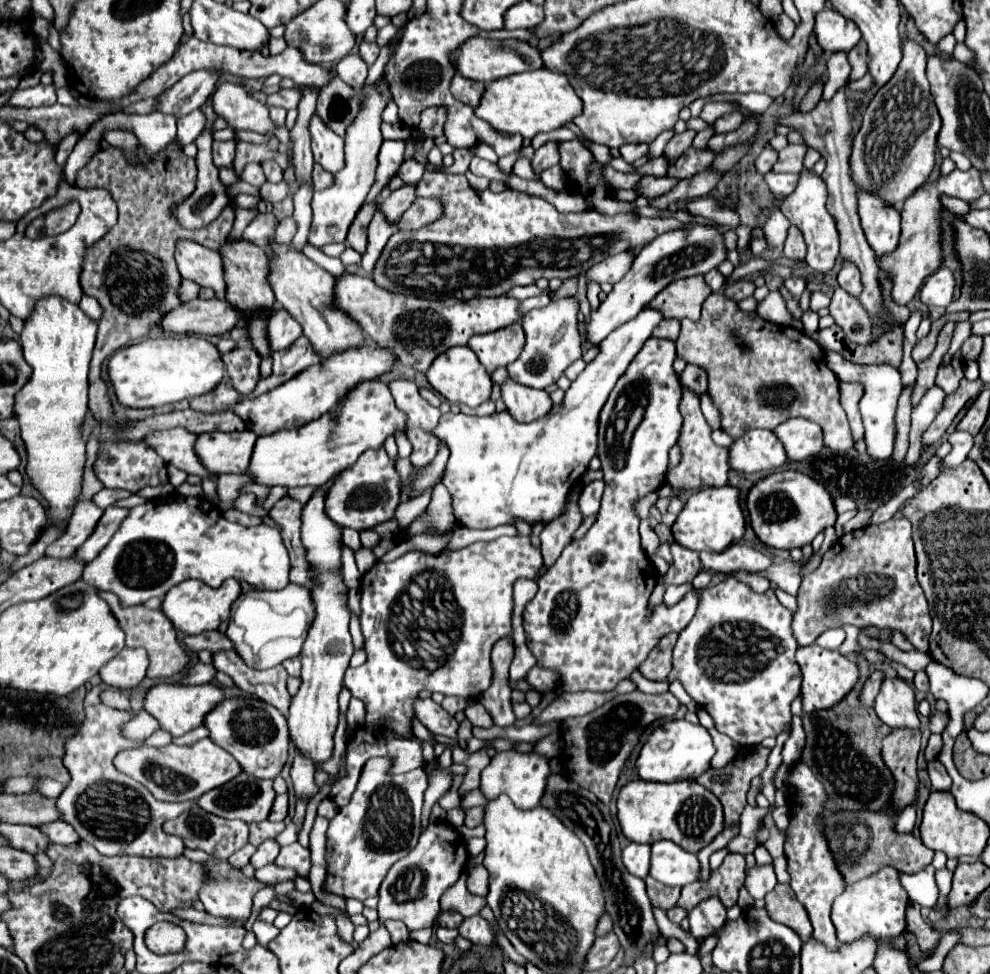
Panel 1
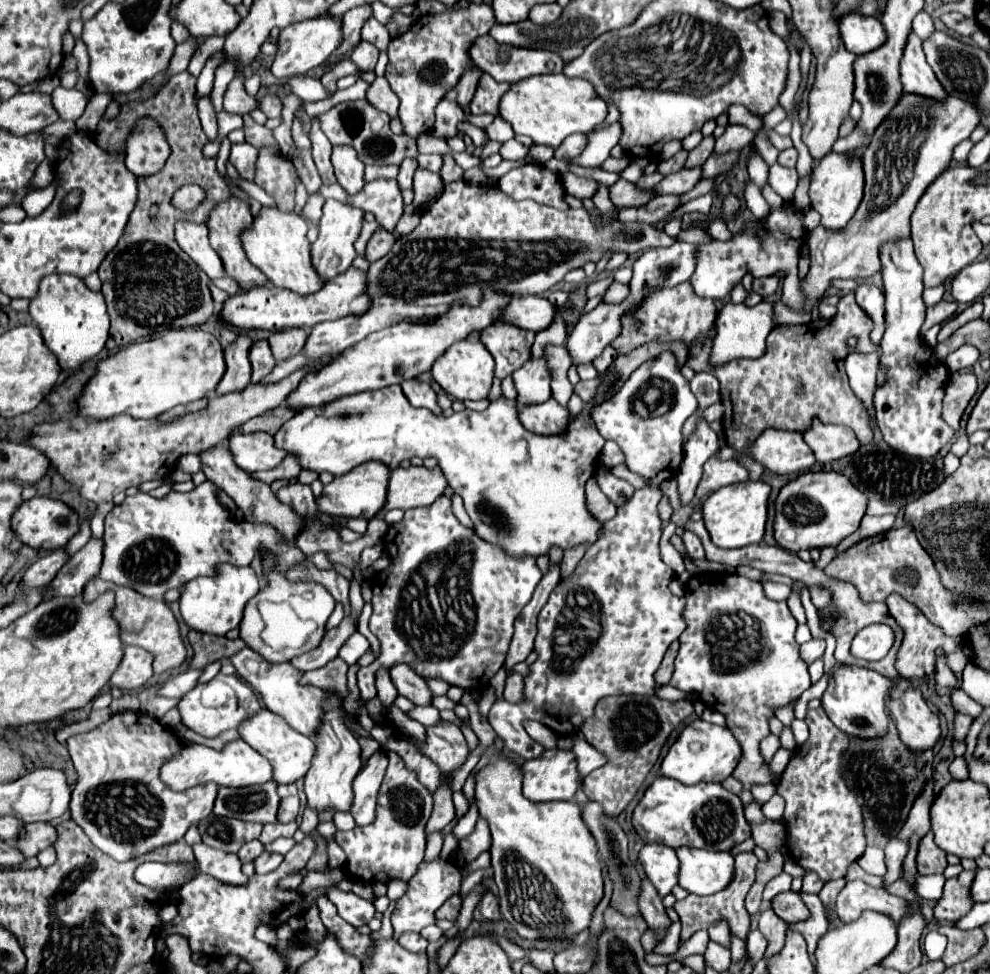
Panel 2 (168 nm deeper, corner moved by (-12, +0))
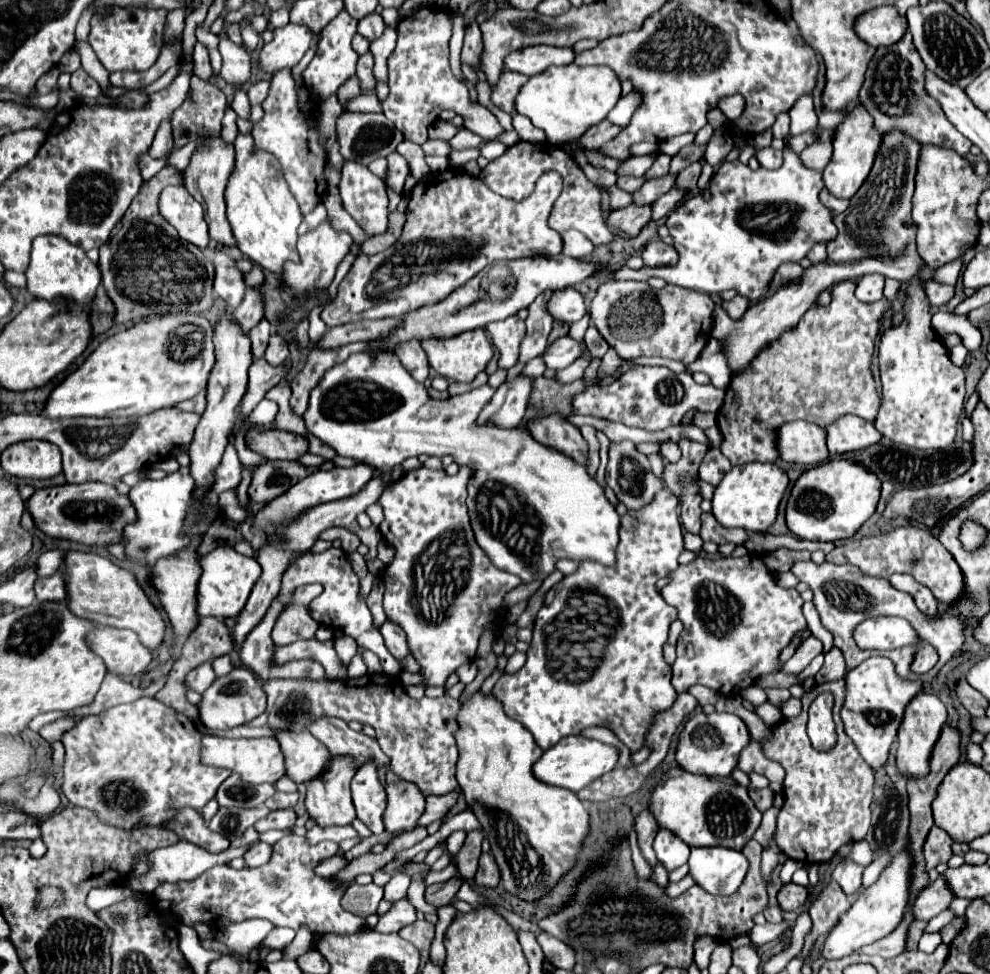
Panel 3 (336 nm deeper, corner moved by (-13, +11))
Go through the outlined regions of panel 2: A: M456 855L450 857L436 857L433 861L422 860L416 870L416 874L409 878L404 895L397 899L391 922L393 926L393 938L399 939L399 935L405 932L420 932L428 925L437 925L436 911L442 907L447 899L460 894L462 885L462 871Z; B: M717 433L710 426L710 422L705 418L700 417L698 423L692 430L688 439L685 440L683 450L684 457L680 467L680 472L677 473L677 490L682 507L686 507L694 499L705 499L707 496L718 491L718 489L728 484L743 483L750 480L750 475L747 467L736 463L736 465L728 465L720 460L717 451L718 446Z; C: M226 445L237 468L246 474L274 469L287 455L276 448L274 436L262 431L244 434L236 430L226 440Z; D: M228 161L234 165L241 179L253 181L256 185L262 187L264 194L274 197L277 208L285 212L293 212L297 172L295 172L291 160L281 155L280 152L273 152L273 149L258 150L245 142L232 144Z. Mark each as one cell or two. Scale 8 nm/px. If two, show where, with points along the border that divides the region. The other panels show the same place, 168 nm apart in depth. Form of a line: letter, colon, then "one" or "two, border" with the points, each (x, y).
A: one
B: two, border (716, 452), (702, 465), (701, 476), (694, 492), (696, 498)
C: one
D: two, border (259, 150), (254, 163), (253, 180)

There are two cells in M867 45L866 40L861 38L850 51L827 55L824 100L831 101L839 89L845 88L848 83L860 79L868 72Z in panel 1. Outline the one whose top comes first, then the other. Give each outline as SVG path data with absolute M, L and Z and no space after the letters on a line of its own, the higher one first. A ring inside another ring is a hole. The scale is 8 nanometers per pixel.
M861 38L861 40L847 52L848 62L851 67L851 72L848 76L849 83L860 79L868 72L867 45L866 40Z
M839 51L827 55L826 81L823 87L824 100L831 101L841 88L849 83L850 63L847 52Z

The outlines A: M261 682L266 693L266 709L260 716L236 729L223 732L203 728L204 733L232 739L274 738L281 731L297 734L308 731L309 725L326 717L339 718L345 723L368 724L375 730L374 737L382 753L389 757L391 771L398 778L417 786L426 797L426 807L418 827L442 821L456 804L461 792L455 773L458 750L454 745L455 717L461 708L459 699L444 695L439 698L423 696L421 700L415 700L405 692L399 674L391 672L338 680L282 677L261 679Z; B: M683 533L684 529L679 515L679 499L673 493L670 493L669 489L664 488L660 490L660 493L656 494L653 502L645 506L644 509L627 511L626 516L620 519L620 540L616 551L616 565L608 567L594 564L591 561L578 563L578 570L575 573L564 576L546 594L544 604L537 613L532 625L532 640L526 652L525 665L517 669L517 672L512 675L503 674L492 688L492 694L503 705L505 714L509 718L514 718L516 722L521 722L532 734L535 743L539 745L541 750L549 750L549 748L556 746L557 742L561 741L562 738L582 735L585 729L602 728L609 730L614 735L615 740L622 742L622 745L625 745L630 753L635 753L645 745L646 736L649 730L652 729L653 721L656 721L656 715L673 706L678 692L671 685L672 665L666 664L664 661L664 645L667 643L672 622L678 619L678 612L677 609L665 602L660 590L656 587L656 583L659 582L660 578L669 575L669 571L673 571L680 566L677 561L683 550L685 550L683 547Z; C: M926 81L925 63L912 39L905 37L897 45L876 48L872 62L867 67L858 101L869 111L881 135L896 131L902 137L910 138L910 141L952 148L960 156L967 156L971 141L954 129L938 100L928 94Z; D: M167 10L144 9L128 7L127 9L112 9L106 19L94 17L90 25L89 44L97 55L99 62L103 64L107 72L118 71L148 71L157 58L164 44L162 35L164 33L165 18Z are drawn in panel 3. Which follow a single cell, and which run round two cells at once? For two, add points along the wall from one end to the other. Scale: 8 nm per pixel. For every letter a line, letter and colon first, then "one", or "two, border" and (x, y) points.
A: two, border (457, 788), (442, 795), (430, 794), (426, 797)
B: one
C: one
D: one

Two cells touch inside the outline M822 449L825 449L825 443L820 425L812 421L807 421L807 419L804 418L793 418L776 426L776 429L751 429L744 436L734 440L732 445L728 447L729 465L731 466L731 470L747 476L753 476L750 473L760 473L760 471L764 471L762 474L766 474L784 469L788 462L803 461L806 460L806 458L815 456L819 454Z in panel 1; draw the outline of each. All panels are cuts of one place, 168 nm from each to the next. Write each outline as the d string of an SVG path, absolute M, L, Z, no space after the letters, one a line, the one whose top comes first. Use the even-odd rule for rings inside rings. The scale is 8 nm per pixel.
M804 418L788 419L773 432L780 439L789 462L806 460L825 449L820 425Z
M751 429L728 447L731 470L747 476L784 469L789 459L773 430Z

